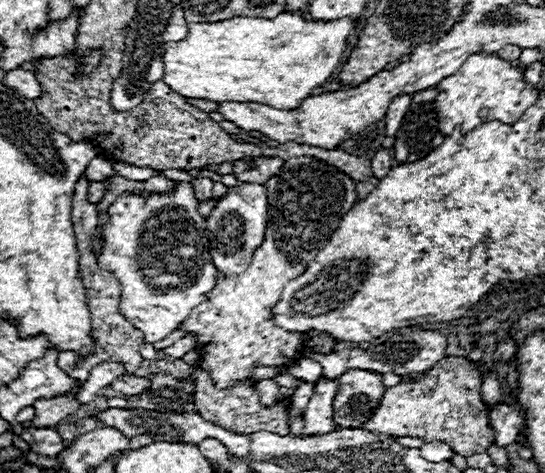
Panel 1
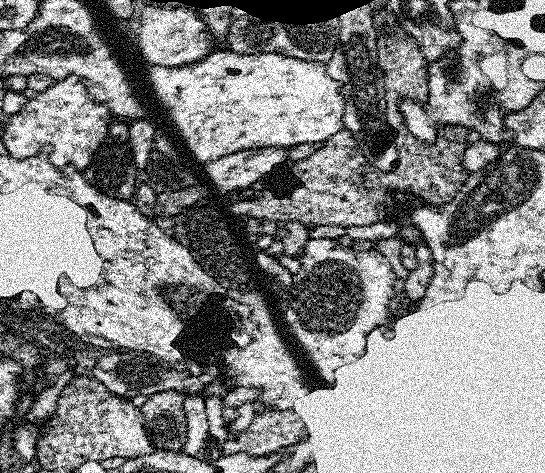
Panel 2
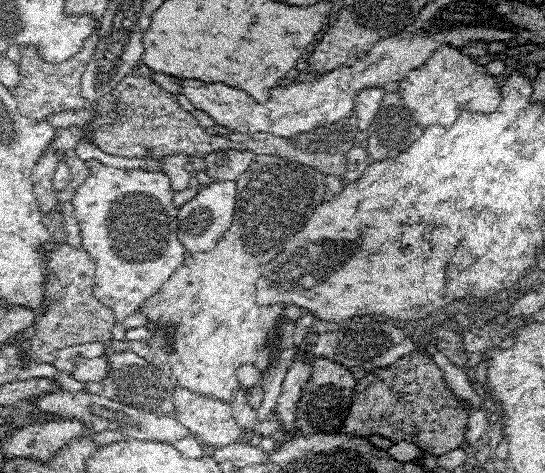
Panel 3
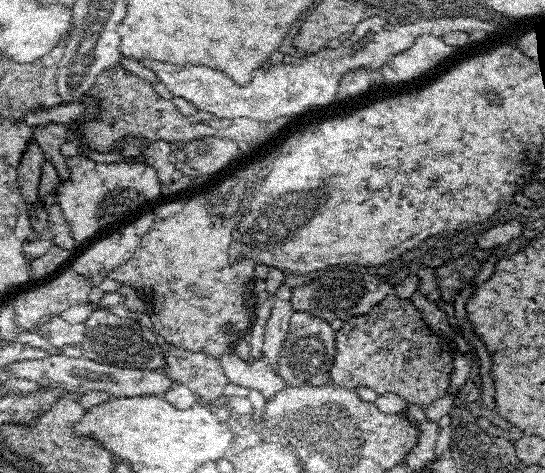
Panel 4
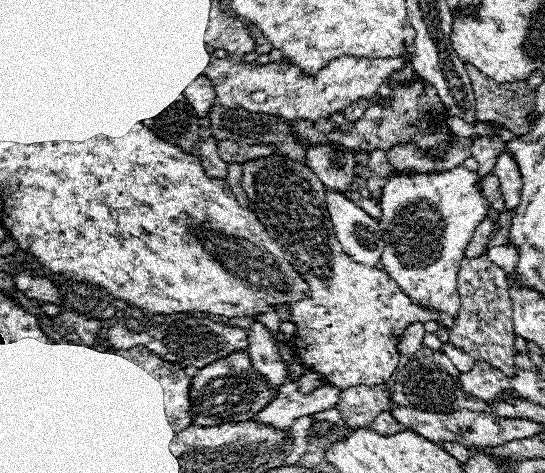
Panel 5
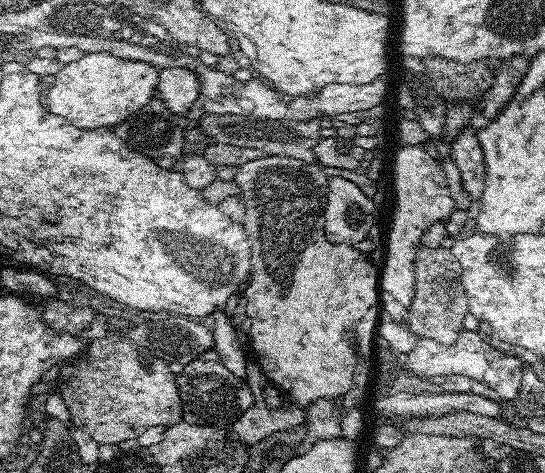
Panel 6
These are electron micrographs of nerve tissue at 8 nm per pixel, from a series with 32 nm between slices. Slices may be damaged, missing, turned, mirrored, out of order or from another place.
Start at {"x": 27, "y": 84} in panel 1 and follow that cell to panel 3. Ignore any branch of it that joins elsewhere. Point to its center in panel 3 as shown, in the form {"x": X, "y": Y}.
{"x": 3, "y": 69}

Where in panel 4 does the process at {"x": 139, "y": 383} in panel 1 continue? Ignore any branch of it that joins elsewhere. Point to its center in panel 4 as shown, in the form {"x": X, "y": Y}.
{"x": 62, "y": 334}

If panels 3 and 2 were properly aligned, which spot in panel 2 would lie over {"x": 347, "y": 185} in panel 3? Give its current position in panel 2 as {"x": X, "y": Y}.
{"x": 155, "y": 226}

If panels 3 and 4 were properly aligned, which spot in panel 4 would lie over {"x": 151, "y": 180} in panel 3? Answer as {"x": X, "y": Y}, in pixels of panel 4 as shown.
{"x": 136, "y": 176}

